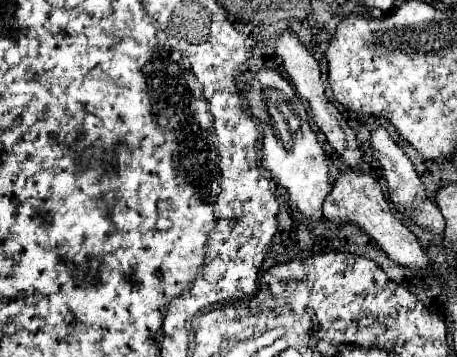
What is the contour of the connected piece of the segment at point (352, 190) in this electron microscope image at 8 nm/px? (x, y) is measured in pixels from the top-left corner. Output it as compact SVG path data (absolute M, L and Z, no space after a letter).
M346 170L340 172L340 176L334 180L330 194L324 200L322 206L324 218L330 222L352 222L364 228L376 242L378 246L398 264L414 268L418 274L426 272L428 266L428 256L422 252L416 236L390 212L390 206L384 198L384 192L378 184L378 180L366 172L356 172L356 170Z

